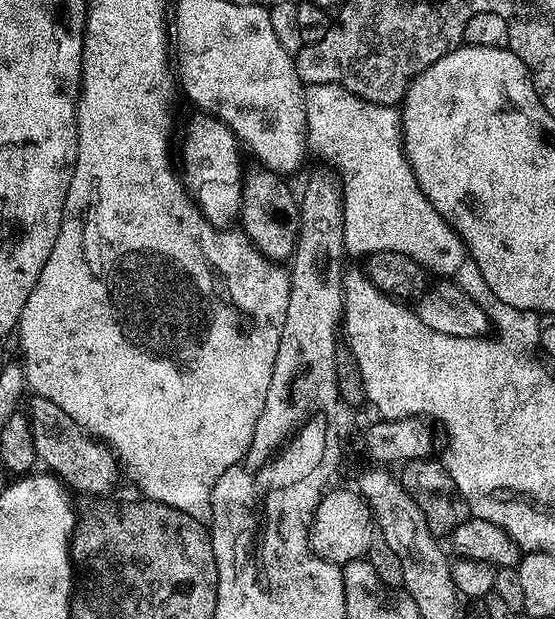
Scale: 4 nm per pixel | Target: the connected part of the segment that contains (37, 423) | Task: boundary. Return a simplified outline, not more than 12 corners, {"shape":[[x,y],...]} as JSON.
{"shape":[[33,395],[36,459],[73,493],[104,498],[122,480],[107,444]]}

